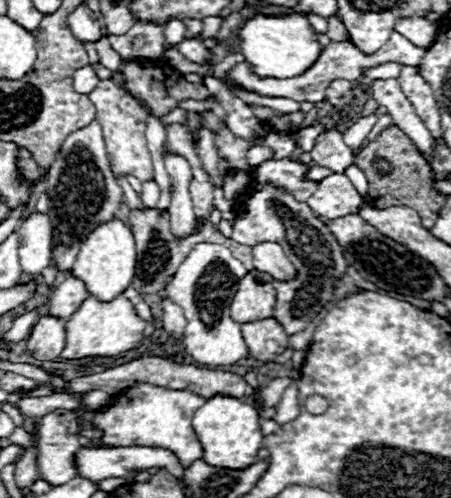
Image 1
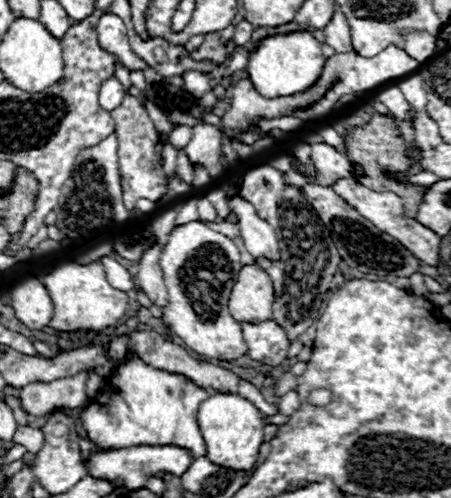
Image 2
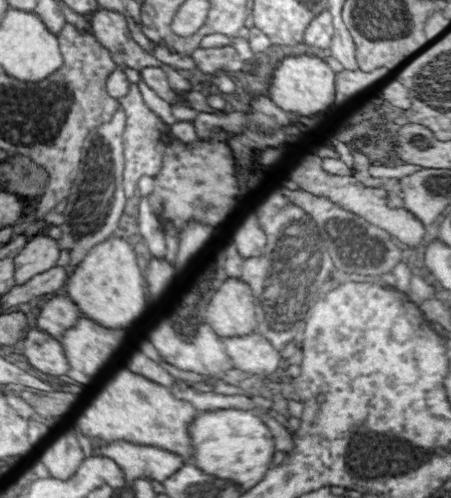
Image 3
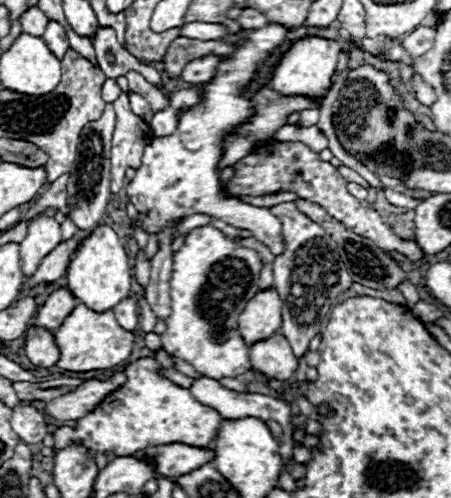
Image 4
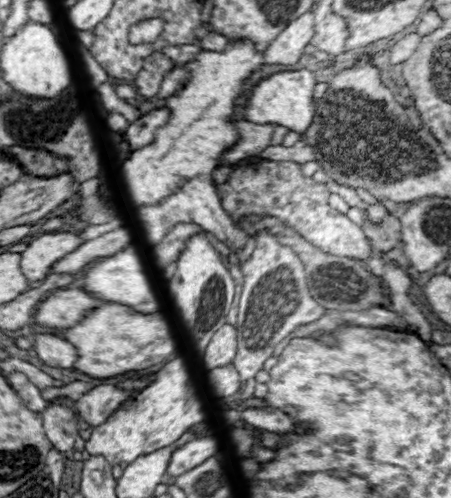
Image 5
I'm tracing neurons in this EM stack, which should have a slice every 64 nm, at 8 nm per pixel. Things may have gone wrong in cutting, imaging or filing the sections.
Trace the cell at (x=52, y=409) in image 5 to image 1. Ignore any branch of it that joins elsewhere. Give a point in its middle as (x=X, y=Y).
(x=2, y=425)

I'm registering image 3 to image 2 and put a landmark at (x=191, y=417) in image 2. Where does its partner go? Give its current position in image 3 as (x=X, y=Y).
(x=174, y=425)

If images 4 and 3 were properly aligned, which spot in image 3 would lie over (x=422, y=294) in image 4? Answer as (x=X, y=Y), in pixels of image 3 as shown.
(x=416, y=276)

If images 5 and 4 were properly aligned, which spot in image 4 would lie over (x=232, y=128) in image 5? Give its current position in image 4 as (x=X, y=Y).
(x=257, y=109)

